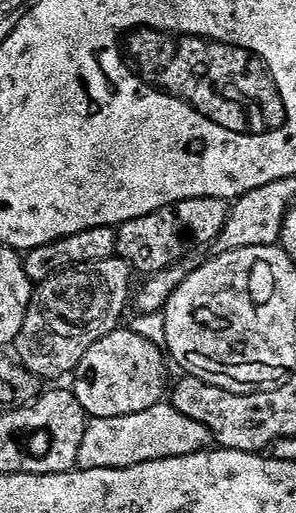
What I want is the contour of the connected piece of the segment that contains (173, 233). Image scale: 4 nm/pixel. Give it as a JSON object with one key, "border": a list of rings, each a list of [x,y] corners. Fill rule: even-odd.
{"border":[[[193,197],[173,201],[171,205],[148,211],[136,219],[128,219],[117,226],[115,254],[129,263],[135,274],[149,275],[169,265],[176,265],[183,257],[197,254],[197,249],[213,246],[216,235],[224,227],[230,206],[225,197]]]}

